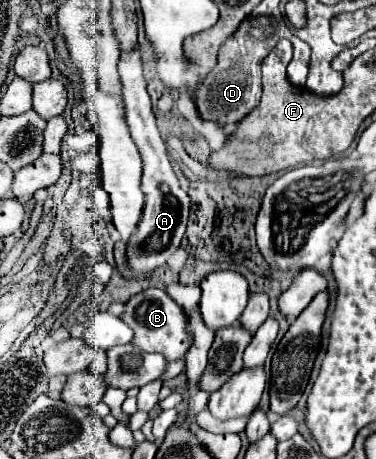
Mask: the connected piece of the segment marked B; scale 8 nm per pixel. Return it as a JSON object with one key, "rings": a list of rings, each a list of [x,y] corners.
{"rings":[[[149,287],[149,289],[133,295],[127,301],[125,311],[121,313],[121,319],[133,329],[131,343],[137,345],[145,353],[161,353],[167,361],[177,361],[187,353],[187,349],[191,345],[191,337],[187,333],[185,311],[163,289]]]}

